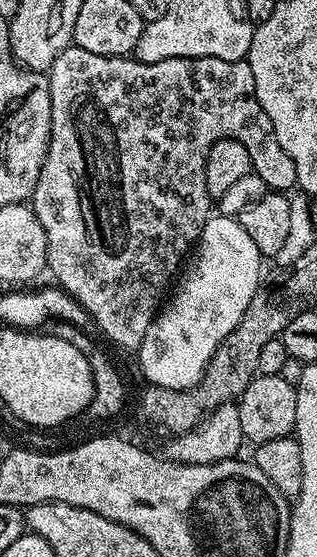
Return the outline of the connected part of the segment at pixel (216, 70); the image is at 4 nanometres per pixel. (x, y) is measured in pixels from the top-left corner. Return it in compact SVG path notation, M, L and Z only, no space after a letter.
M71 44L60 52L58 59L54 59L54 63L46 71L46 76L50 83L50 139L42 163L42 171L38 175L38 183L30 198L32 211L46 235L48 248L46 269L48 273L52 272L56 276L55 284L69 296L75 297L81 307L96 320L99 332L103 336L108 336L114 344L121 345L124 349L136 351L139 350L146 331L152 326L152 320L156 318L174 278L181 272L186 258L199 242L202 227L210 216L208 210L210 198L206 191L206 159L210 155L210 147L214 147L214 143L218 143L221 139L234 139L238 143L254 147L254 172L272 191L289 191L288 189L297 188L294 159L290 159L290 155L282 151L282 143L278 143L278 135L274 135L274 127L266 111L262 111L262 103L258 103L254 91L254 71L250 71L247 60L179 57L162 59L158 63L142 63L131 56L94 55L94 51L86 51L82 47Z

